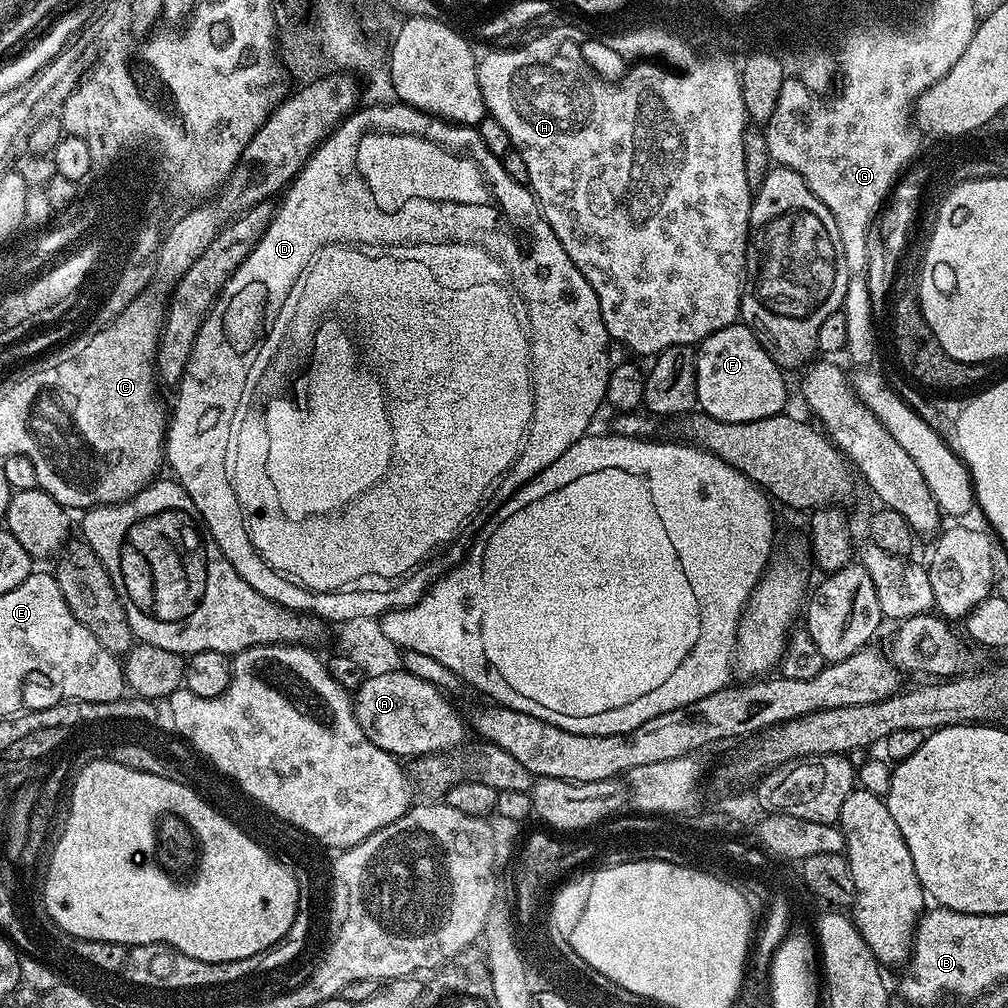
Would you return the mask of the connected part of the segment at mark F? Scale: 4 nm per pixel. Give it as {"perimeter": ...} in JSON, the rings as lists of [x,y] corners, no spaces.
{"perimeter":[[[737,322],[726,326],[722,330],[718,330],[714,334],[710,334],[705,340],[700,341],[695,349],[696,353],[696,403],[699,411],[705,416],[713,416],[722,422],[754,422],[758,418],[770,418],[771,416],[781,415],[785,411],[784,403],[788,400],[788,388],[784,385],[785,373],[772,360],[772,355],[769,354],[762,345],[760,339],[753,334],[752,329],[743,322]]]}

